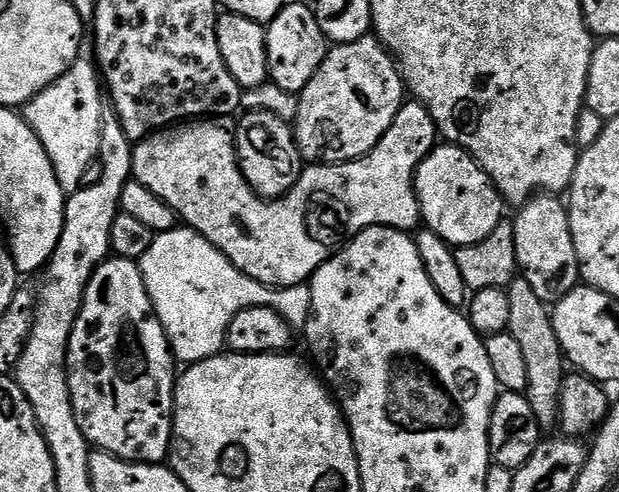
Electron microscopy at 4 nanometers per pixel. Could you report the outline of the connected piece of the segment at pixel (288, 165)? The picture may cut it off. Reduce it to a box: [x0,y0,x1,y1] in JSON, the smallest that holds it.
[234,112,302,200]

